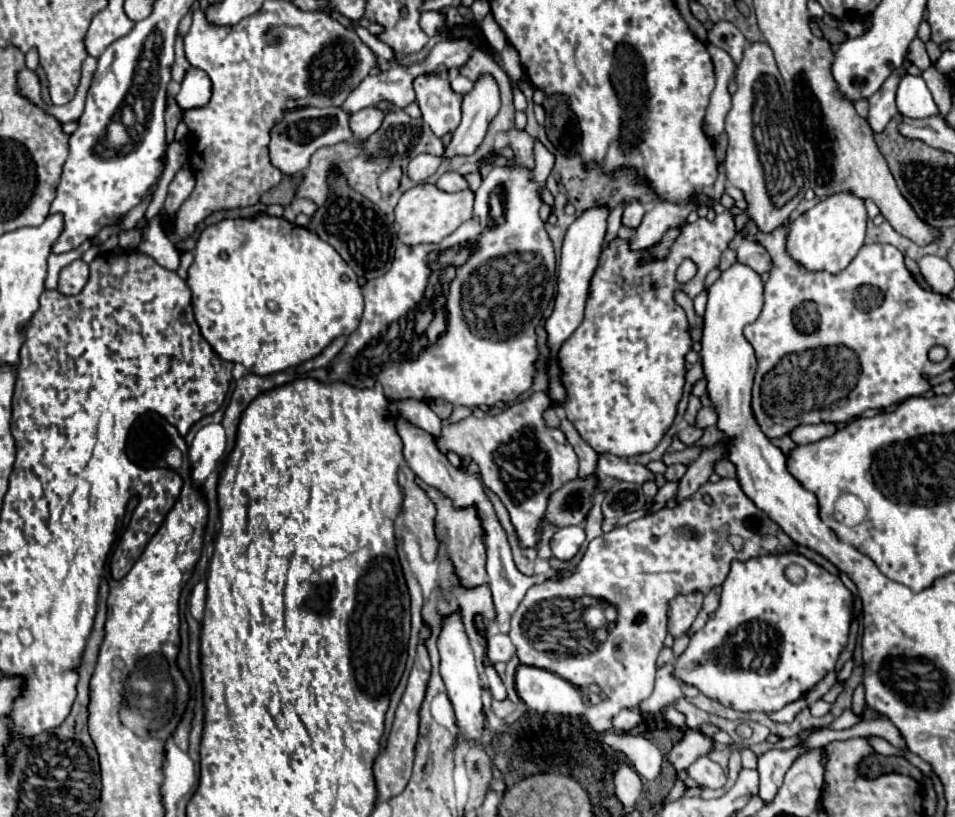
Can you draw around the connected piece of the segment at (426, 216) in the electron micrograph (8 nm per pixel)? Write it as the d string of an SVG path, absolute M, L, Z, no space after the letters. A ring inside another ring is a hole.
M418 183L416 187L408 189L396 205L398 239L406 245L440 243L444 237L454 233L462 223L472 219L472 205L474 205L474 191L470 189L464 189L460 193L446 193L432 183Z

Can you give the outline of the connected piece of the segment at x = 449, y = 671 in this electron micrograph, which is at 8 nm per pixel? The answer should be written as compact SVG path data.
M452 613L450 617L442 619L442 629L440 629L440 637L438 637L438 651L440 651L440 675L444 679L446 693L454 705L458 727L468 741L478 741L484 733L484 723L486 723L486 717L482 711L482 683L480 683L480 675L476 669L470 639L464 631L464 623L462 623L460 613Z

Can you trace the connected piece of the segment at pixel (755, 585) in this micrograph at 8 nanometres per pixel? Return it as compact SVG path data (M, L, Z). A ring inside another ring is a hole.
M798 553L764 555L762 567L756 567L754 579L750 577L750 559L734 561L732 569L722 585L720 607L714 617L690 637L688 647L674 661L674 677L686 685L696 687L706 697L718 701L724 707L736 711L778 711L784 705L796 701L808 689L812 689L828 671L836 667L838 655L844 651L850 633L850 603L852 593L840 581L840 577L828 573L824 567L808 561ZM788 565L802 565L806 577L802 583L790 583L784 575Z

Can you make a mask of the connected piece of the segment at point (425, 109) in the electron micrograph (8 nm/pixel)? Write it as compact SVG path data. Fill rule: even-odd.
M424 73L414 79L416 103L420 105L422 119L430 125L436 137L456 131L460 123L462 95L452 91L446 75Z

